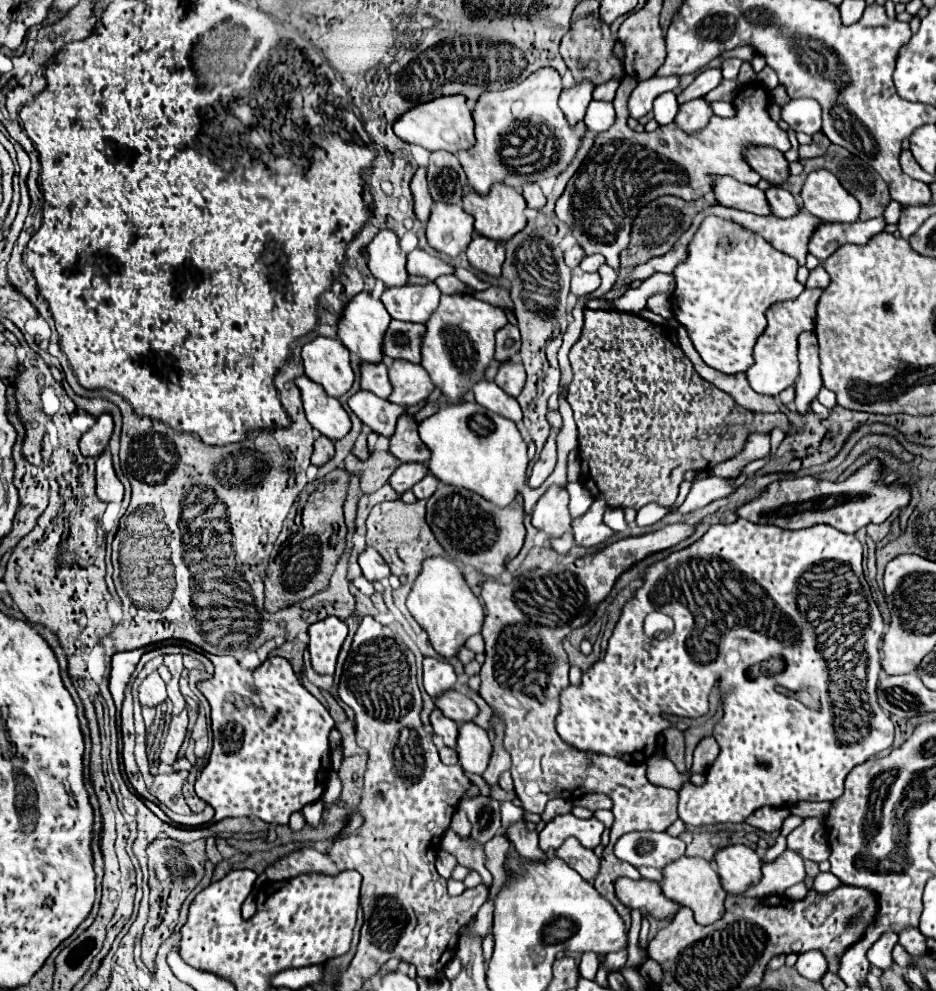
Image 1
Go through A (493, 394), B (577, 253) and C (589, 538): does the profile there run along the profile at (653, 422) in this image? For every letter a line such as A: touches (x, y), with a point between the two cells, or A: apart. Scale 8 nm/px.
A: apart
B: apart
C: touches (602, 499)

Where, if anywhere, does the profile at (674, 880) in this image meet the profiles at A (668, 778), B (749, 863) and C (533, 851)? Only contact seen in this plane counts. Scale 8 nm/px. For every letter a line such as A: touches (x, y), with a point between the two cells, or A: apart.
A: apart
B: touches (719, 878)
C: apart

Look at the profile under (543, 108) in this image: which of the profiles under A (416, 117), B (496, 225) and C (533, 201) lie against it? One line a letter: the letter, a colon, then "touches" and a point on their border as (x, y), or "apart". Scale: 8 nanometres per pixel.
A: touches (474, 132)
B: touches (491, 186)
C: touches (530, 182)

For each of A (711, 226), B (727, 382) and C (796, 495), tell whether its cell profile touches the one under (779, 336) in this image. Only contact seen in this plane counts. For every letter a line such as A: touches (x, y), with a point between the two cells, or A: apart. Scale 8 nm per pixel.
A: touches (766, 326)
B: touches (754, 389)
C: apart

